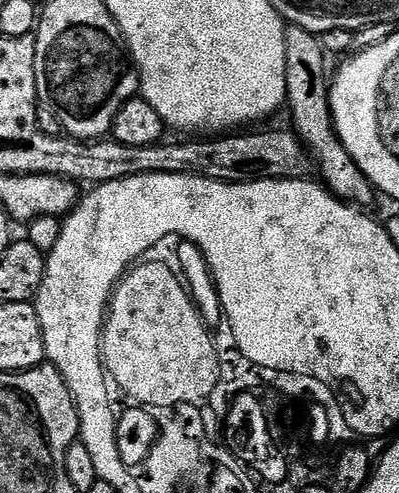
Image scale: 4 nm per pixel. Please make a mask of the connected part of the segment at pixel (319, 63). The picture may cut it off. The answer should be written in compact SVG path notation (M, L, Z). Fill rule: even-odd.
M286 25L284 35L284 71L286 72L286 105L294 120L292 131L310 151L313 164L322 172L321 184L335 197L359 207L370 207L376 190L360 171L358 164L348 155L344 143L334 129L334 116L330 110L331 74L326 74L328 54L319 34L299 25Z

